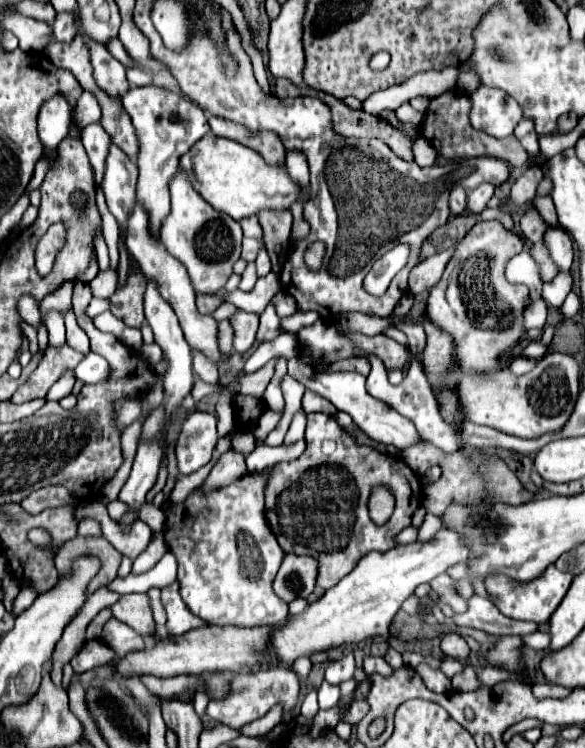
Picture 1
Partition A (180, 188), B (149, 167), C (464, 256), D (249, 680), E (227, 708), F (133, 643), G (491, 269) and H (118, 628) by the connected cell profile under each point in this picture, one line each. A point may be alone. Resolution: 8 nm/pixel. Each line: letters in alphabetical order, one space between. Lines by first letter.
A
B
C G
D E
F H

